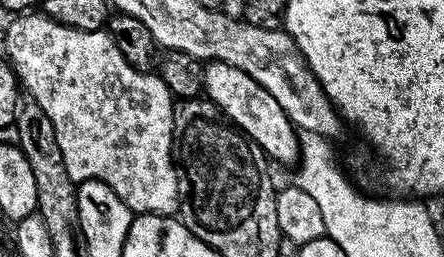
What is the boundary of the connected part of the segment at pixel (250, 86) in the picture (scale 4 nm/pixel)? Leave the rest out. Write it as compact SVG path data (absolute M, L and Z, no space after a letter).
M214 60L206 63L203 68L205 77L204 95L213 101L214 106L221 110L236 128L248 134L274 163L296 165L300 160L300 142L298 129L287 118L283 106L251 78L239 66L227 66L227 62Z

